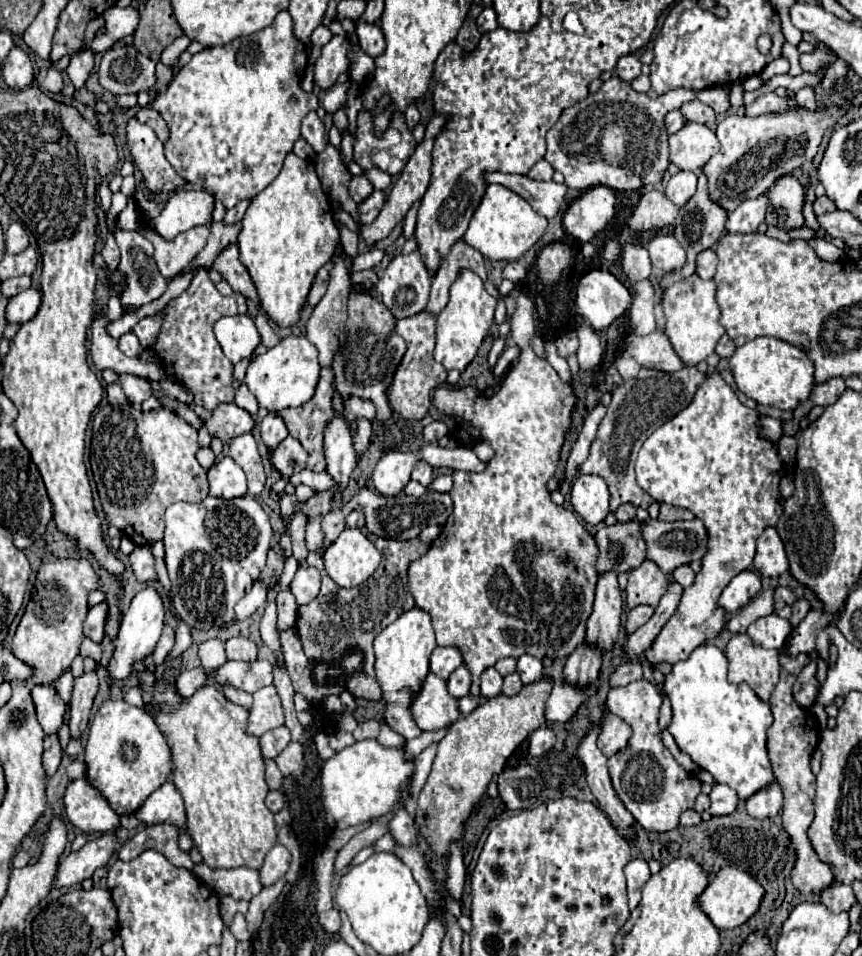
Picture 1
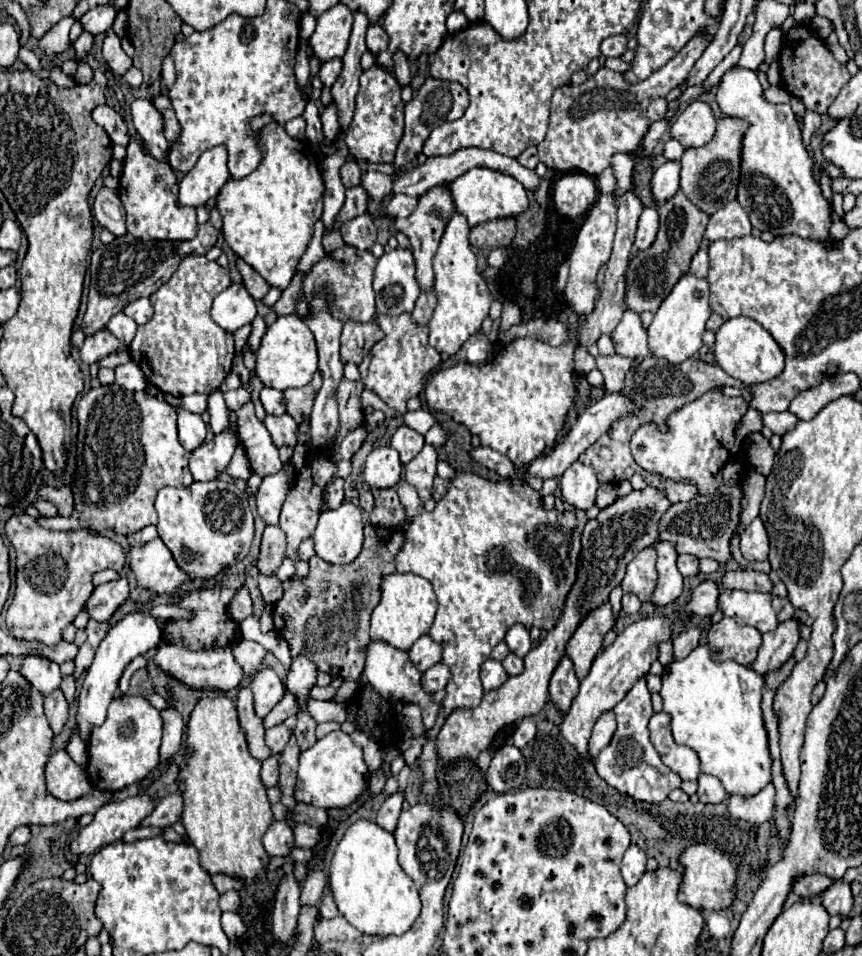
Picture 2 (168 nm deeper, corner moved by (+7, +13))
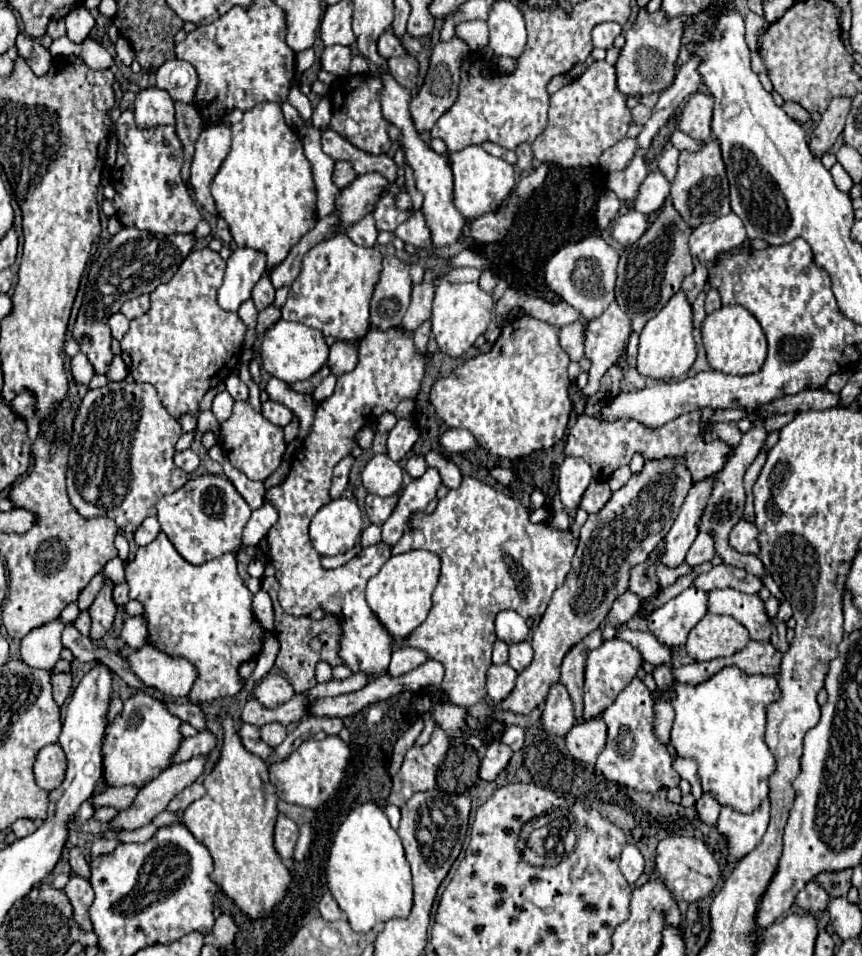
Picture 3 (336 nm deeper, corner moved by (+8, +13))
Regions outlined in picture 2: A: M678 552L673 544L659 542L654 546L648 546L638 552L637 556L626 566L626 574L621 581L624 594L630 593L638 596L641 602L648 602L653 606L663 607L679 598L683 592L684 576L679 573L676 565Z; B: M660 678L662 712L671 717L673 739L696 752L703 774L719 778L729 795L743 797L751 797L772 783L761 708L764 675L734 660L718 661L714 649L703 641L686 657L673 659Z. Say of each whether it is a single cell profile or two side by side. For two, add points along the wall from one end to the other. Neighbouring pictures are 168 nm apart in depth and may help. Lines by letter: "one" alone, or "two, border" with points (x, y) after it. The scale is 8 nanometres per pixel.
A: two, border (654, 546), (657, 578), (649, 600)
B: one

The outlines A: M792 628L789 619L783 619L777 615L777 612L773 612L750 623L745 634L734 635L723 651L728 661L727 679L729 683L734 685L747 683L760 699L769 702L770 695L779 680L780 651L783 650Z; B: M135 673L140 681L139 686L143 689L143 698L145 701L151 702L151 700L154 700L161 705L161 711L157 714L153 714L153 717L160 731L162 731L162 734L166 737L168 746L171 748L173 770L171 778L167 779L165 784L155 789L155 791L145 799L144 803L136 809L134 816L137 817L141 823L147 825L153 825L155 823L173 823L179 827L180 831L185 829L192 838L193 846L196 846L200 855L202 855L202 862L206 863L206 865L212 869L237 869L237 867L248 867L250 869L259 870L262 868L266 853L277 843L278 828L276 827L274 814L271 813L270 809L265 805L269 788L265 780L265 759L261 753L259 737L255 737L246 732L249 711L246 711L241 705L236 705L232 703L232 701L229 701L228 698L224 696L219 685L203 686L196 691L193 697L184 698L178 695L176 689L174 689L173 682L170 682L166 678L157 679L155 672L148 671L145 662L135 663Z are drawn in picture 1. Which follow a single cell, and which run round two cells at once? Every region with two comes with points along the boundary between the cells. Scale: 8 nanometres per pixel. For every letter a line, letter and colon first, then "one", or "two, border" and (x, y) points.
A: two, border (745, 634), (757, 644), (775, 648), (779, 651)
B: two, border (171, 777), (175, 789), (183, 801), (185, 813), (184, 828)

